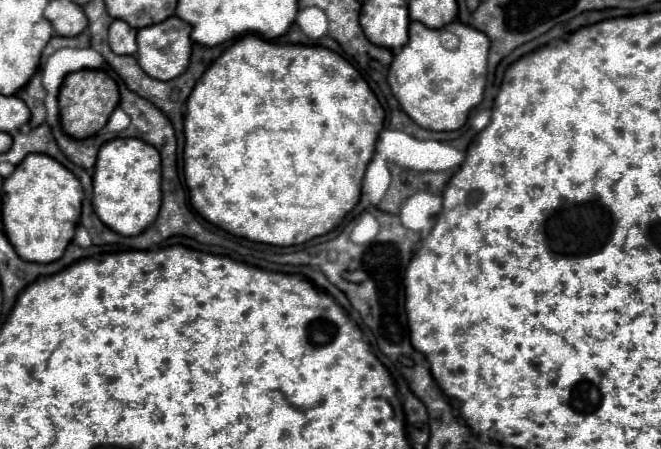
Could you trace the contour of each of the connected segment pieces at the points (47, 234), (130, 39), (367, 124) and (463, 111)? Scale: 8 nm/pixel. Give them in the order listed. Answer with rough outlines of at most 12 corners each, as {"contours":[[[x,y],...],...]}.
{"contours":[[[27,155],[3,183],[3,231],[31,263],[61,259],[79,179]],[[115,19],[109,27],[111,51],[135,55],[137,31]],[[235,41],[187,99],[203,219],[291,247],[385,113],[335,51]],[[409,25],[389,67],[403,111],[461,129],[483,99],[489,39]]]}

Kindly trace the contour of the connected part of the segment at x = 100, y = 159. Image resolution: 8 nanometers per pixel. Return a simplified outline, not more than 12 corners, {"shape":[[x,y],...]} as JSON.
{"shape":[[141,139],[97,155],[93,209],[119,235],[161,207],[161,159]]}

